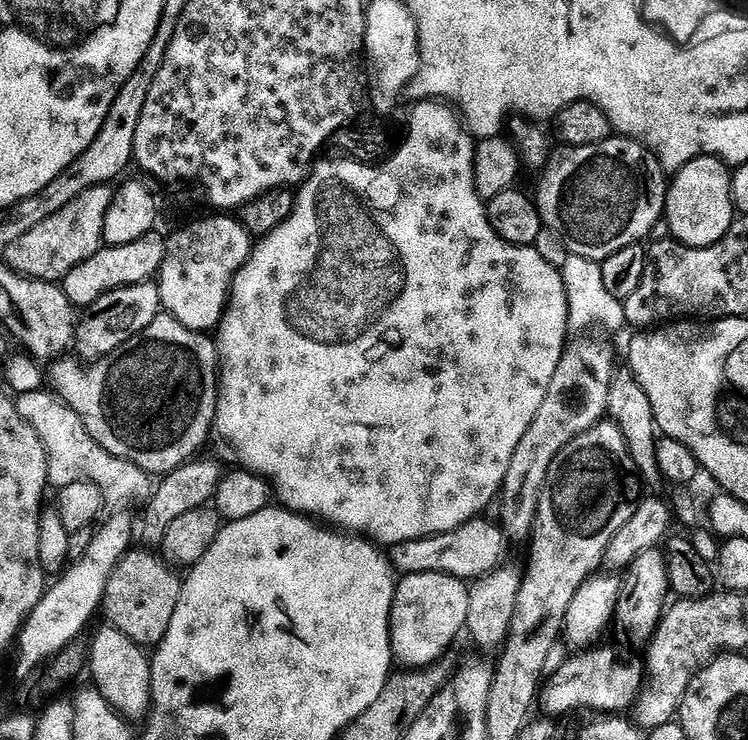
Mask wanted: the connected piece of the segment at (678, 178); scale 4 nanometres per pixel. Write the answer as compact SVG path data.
M699 156L682 165L671 177L663 197L666 224L679 243L690 248L708 248L732 229L732 172L718 156Z

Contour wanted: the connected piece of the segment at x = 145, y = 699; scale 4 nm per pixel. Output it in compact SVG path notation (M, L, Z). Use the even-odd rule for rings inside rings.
M105 626L92 640L92 676L95 687L129 721L143 721L152 703L152 667L145 649L111 626Z

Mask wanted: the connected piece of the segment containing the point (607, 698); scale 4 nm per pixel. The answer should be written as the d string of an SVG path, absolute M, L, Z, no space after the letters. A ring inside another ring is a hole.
M608 652L583 653L582 658L574 658L564 663L553 676L546 692L552 696L552 710L556 714L566 714L576 708L592 708L602 714L616 714L627 703L633 703L643 683L643 669L638 665L626 666L616 671L613 658Z

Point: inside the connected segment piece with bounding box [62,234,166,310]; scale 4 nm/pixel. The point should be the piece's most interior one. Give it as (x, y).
(119, 265)

